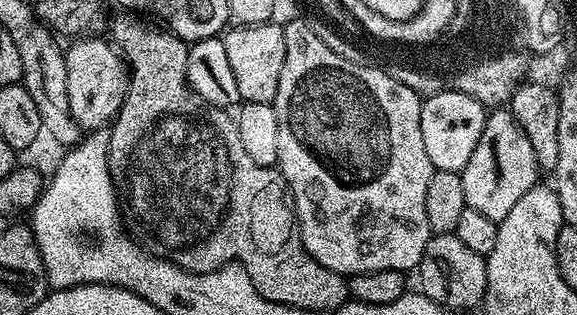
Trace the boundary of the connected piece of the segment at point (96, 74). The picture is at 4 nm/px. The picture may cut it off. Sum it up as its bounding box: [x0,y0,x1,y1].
[65,36,128,131]

